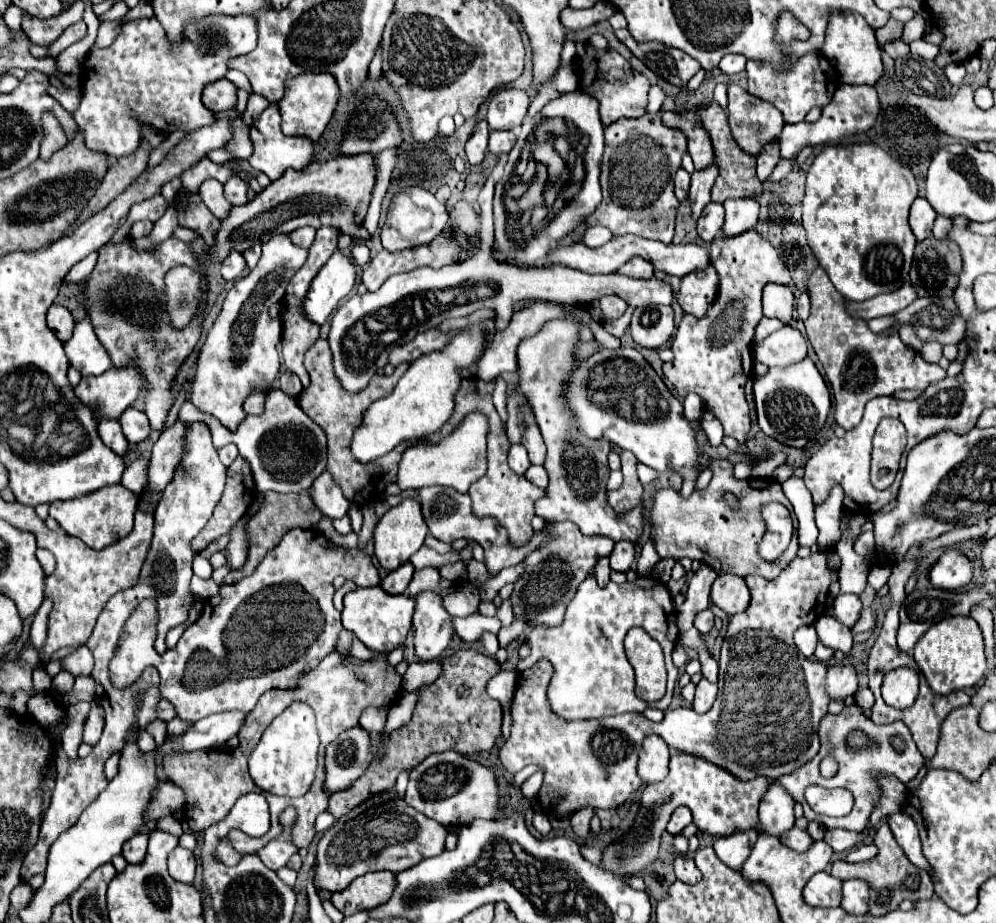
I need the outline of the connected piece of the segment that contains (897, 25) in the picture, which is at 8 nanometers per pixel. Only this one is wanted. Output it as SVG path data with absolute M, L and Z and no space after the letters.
M890 18L887 24L875 31L876 39L881 47L885 43L898 40L902 36L904 24Z

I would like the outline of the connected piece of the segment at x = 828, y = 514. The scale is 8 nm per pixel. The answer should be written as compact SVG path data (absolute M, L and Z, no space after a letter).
M833 486L827 500L815 504L815 522L819 528L819 546L825 550L839 540L839 514L843 506L843 488Z

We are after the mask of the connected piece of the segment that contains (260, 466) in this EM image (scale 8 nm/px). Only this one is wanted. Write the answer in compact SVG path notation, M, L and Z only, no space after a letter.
M269 390L265 400L265 410L259 416L247 416L235 434L227 432L215 418L201 414L189 400L185 400L179 408L179 420L189 422L205 422L211 426L213 444L217 448L225 444L235 444L239 454L249 462L255 488L259 492L307 492L313 480L325 470L327 464L327 436L323 428L319 428L297 404L295 398L287 396L283 390Z

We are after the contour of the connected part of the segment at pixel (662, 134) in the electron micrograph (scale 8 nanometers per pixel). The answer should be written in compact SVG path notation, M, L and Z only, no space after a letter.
M645 114L641 118L621 118L605 128L605 154L601 170L601 188L603 202L601 206L585 220L589 226L605 226L615 236L635 234L647 240L659 240L671 244L675 234L675 214L679 200L673 194L673 176L681 166L681 156L687 150L687 140L681 130L667 128L661 122L661 114Z

